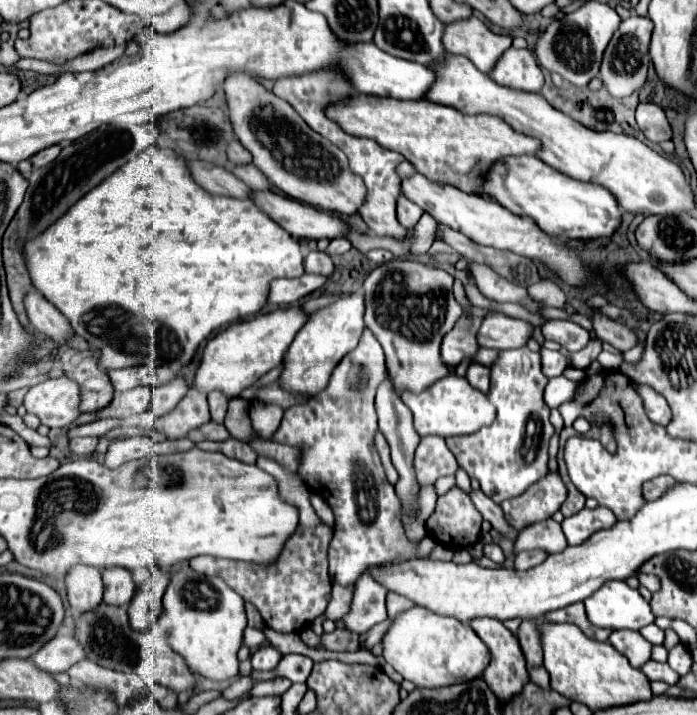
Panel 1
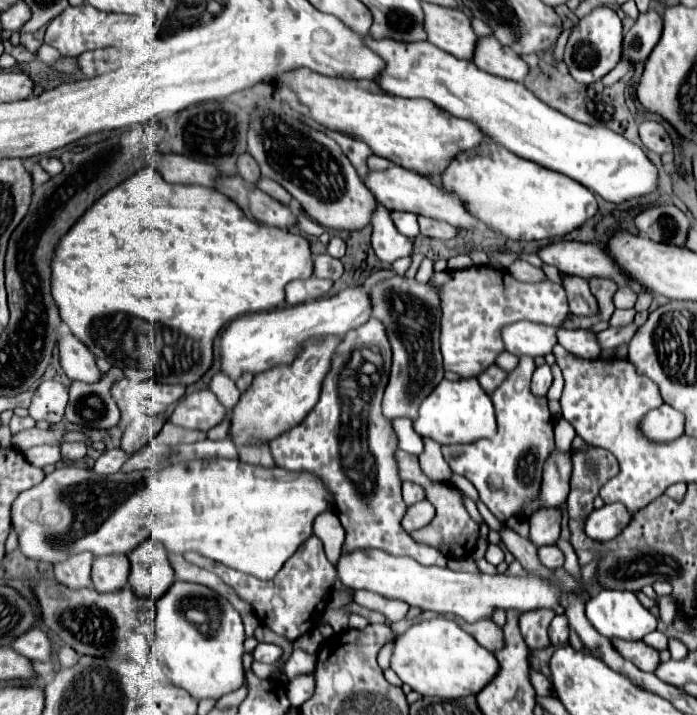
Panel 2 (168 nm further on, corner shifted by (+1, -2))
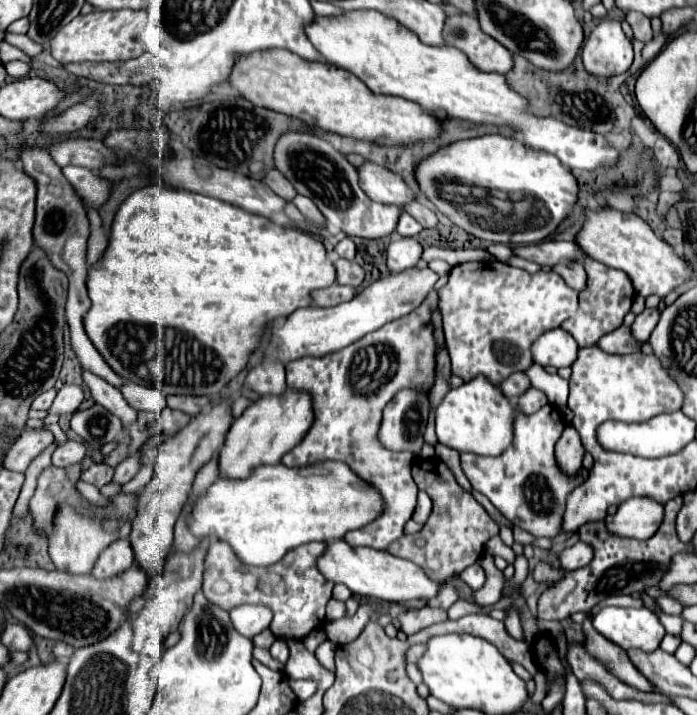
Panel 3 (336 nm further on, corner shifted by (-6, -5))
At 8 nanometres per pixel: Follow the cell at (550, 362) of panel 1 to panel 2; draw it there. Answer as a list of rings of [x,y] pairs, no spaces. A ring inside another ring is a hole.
[[[541,365],[541,367],[537,367],[535,369],[535,373],[533,373],[533,381],[531,381],[531,391],[535,393],[535,395],[545,395],[547,393],[547,389],[551,387],[551,383],[553,383],[553,373],[551,373],[551,365]]]

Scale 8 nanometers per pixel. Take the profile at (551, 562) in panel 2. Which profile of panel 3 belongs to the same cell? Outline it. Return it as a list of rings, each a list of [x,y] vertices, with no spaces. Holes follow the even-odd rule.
[[[576,542],[574,546],[566,548],[566,550],[560,554],[560,564],[562,564],[566,570],[582,568],[582,566],[586,566],[590,560],[592,560],[592,546],[588,546],[586,542]]]

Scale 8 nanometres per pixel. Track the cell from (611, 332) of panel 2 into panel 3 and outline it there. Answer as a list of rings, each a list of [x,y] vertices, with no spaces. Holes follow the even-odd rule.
[[[646,308],[642,314],[636,316],[632,324],[632,334],[638,338],[638,342],[646,342],[650,338],[650,332],[656,328],[660,320],[660,310],[658,308]]]

